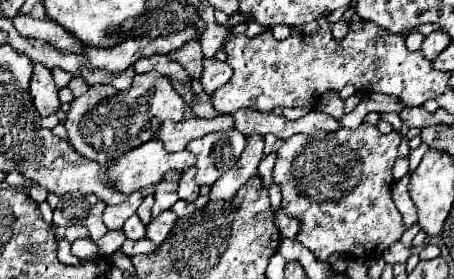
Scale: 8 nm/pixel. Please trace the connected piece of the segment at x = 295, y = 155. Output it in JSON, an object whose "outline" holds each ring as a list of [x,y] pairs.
{"outline":[[[363,122],[359,128],[341,128],[337,132],[317,132],[317,134],[295,134],[283,142],[277,150],[277,160],[273,168],[273,182],[281,186],[283,212],[289,218],[301,222],[297,240],[309,248],[315,258],[327,260],[333,252],[343,252],[353,258],[365,256],[379,258],[393,242],[403,234],[403,220],[399,210],[391,200],[393,186],[393,164],[397,160],[397,146],[401,142],[399,132],[381,134],[377,126]]]}

